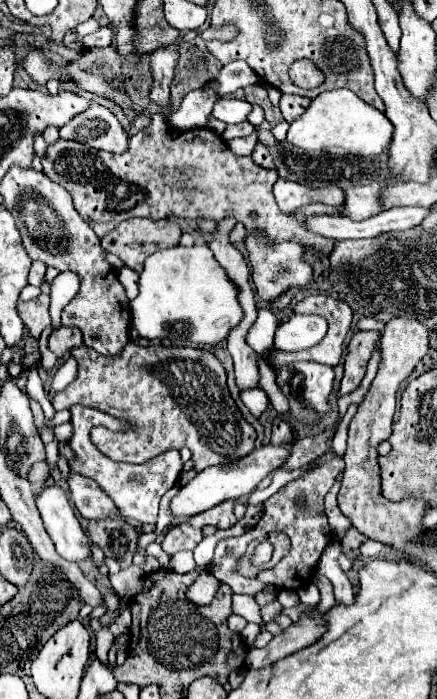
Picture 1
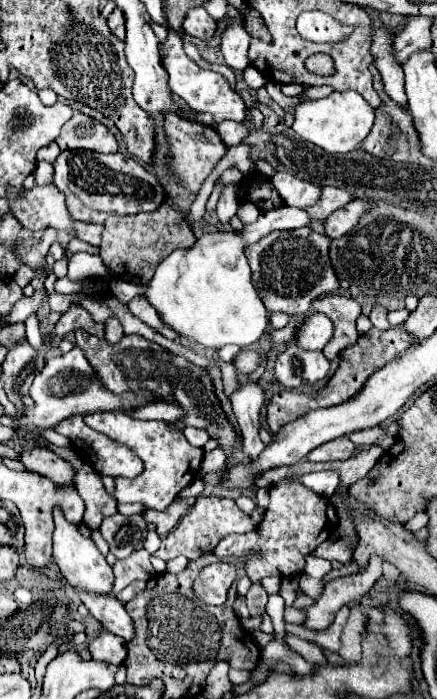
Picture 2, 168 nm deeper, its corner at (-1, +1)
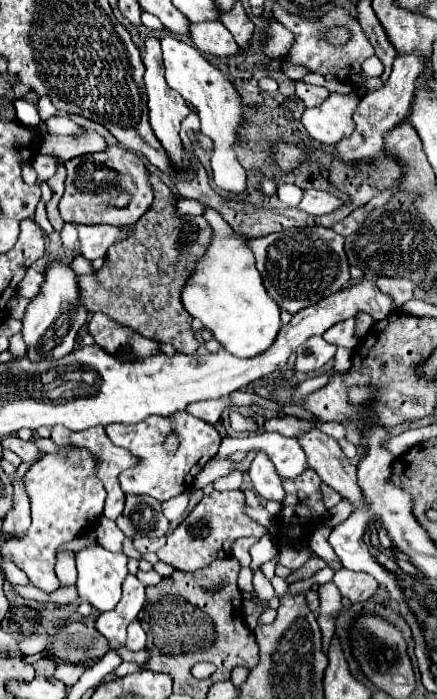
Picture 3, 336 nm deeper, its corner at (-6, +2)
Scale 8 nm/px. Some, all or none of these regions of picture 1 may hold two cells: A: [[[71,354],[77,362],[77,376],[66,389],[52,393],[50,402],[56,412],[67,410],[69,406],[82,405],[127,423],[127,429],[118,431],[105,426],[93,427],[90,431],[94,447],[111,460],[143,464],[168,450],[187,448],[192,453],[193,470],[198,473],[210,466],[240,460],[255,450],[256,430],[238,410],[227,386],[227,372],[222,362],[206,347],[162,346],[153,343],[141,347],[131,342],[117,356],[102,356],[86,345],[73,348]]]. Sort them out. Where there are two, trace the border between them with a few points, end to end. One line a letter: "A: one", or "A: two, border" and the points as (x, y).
A: one

